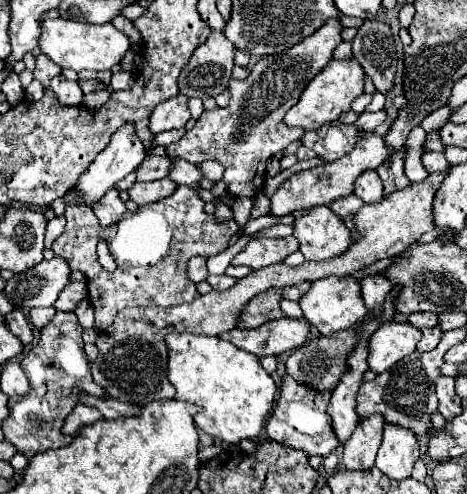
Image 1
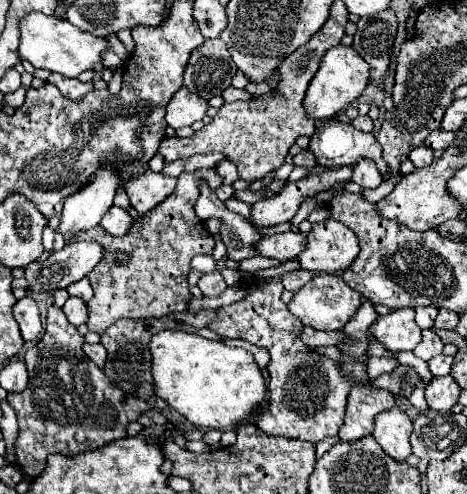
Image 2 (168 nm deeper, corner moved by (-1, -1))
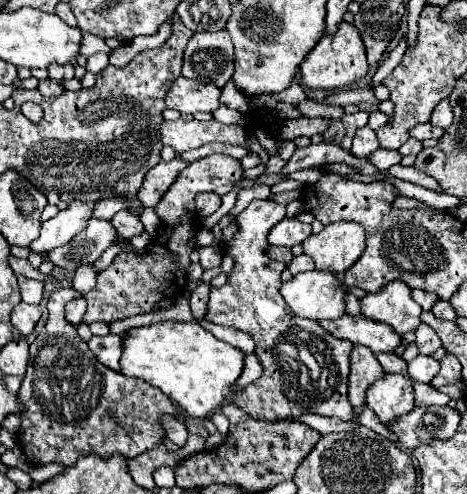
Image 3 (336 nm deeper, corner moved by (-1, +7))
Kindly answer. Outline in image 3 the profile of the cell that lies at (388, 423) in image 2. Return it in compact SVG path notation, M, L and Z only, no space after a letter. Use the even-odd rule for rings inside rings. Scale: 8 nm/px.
M384 372L366 392L368 406L378 414L382 424L390 424L404 412L414 408L414 390L412 382L404 374Z

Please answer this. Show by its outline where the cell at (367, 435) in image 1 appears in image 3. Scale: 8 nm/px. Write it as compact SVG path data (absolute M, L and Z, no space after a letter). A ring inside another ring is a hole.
M354 344L350 354L350 384L348 384L348 396L354 406L354 418L358 420L358 414L366 400L366 390L372 380L378 380L378 376L384 374L384 368L376 360L376 356L360 344Z

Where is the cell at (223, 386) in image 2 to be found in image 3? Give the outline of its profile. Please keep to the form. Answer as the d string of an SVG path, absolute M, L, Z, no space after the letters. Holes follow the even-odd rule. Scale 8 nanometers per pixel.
M162 320L142 328L132 328L122 336L122 374L134 376L160 388L188 416L208 418L230 394L230 386L244 368L244 354L214 338L196 320Z

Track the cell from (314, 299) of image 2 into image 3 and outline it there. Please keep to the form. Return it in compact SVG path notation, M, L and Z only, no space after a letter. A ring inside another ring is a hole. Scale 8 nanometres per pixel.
M304 272L282 282L280 294L292 312L300 318L310 320L332 320L346 312L344 294L346 288L330 272Z

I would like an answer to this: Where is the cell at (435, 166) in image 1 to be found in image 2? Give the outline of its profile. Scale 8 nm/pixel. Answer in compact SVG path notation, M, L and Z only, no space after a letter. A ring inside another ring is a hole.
M418 146L418 148L414 148L408 158L414 162L416 168L424 168L424 166L432 164L432 160L434 160L432 148L428 148L428 146Z

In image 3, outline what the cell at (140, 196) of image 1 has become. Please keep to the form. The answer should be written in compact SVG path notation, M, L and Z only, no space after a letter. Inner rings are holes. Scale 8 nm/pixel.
M174 158L170 162L160 162L156 164L148 176L144 178L144 184L138 192L138 200L144 204L144 206L150 206L150 208L156 208L156 204L160 202L160 198L166 194L166 190L174 184L174 180L178 178L178 174L188 166L186 160L180 160L180 158Z

